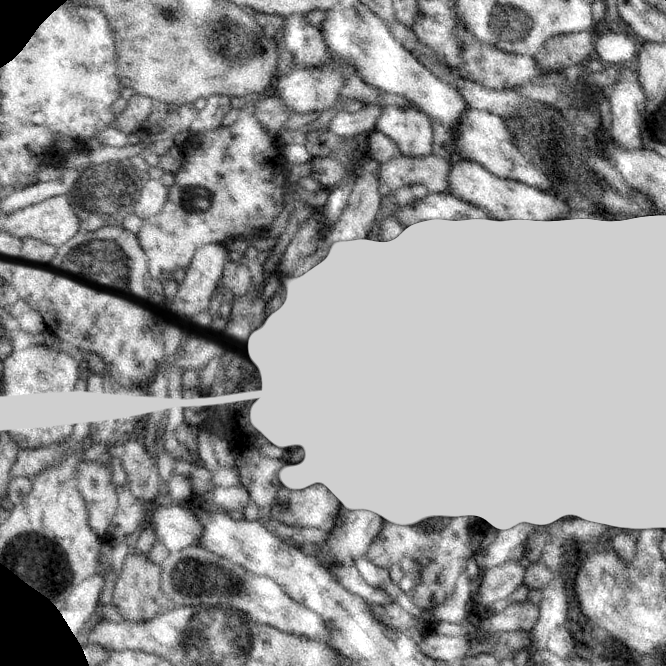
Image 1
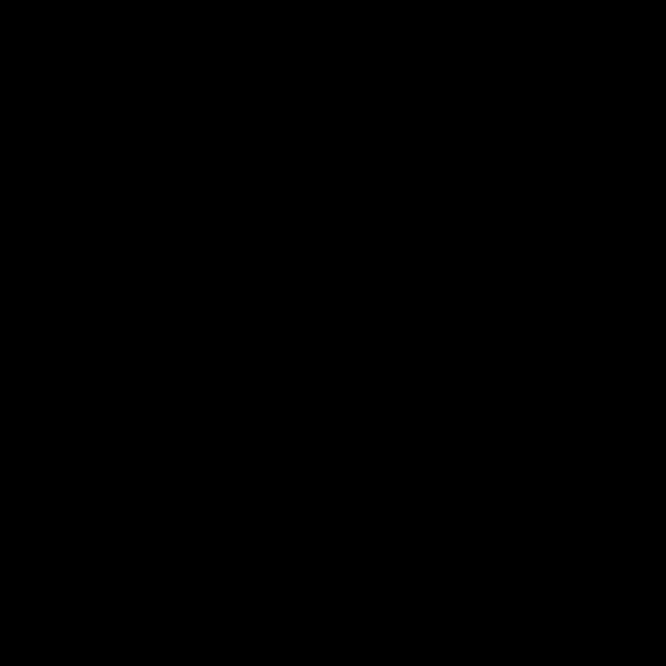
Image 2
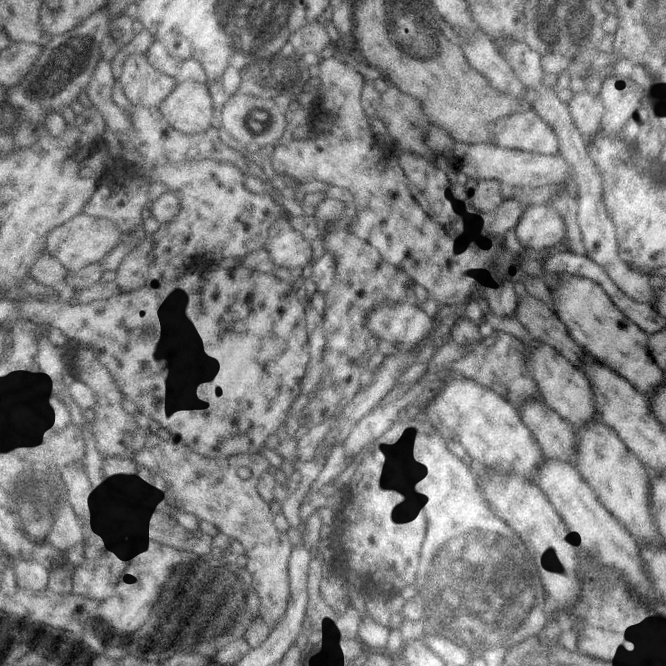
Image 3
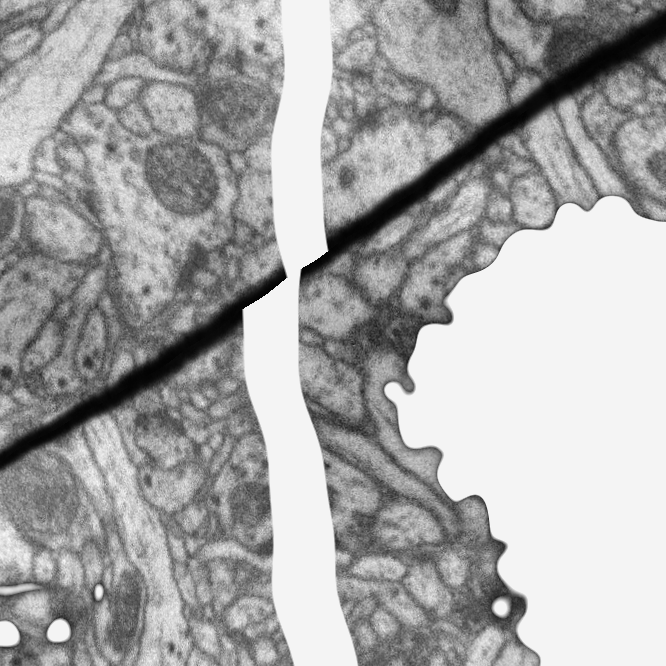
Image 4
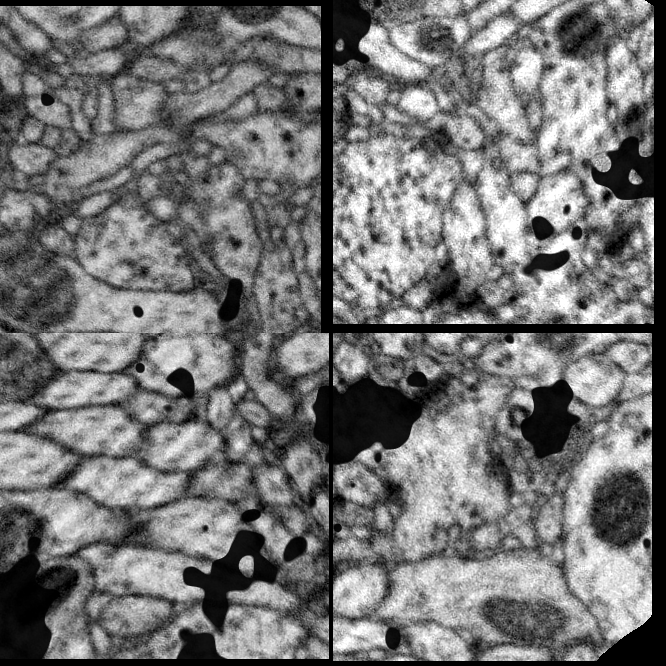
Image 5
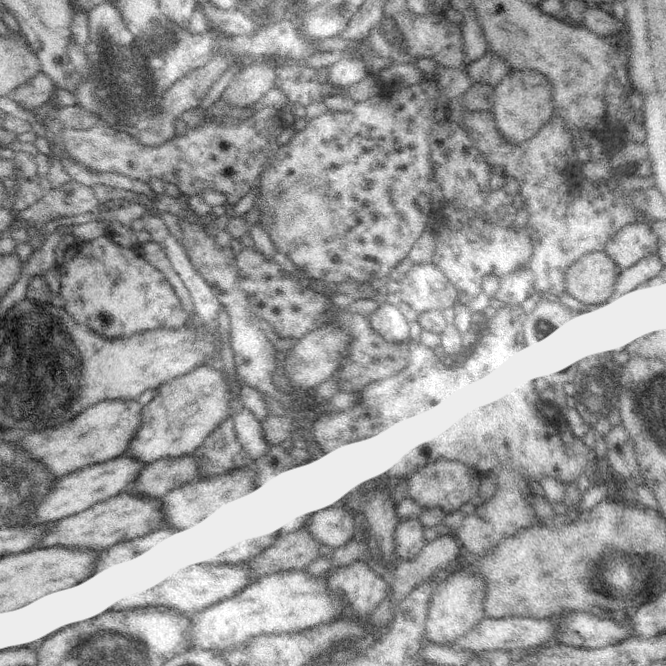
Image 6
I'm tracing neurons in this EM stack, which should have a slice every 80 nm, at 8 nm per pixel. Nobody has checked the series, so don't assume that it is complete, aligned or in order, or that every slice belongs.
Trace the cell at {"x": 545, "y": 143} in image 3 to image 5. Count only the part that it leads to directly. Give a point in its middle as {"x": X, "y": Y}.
{"x": 356, "y": 594}

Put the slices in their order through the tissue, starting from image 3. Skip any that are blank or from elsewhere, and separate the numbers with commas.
3, 6, 5, 4, 1

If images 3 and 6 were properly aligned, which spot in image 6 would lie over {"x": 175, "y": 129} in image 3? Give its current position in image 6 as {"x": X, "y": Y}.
{"x": 574, "y": 253}

